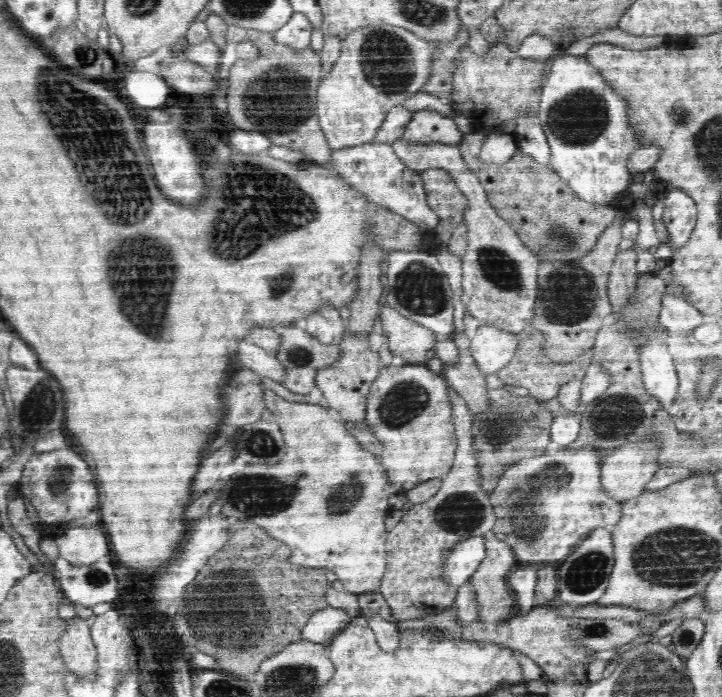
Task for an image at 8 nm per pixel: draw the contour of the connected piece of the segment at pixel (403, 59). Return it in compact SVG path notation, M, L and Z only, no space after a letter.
M386 23L363 26L346 35L339 57L317 87L319 125L330 148L373 142L386 113L426 86L432 51L428 41Z

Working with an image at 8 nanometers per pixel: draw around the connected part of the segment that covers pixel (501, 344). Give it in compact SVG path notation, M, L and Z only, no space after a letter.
M482 325L471 339L470 351L482 374L494 374L512 361L518 348L518 337L498 327Z

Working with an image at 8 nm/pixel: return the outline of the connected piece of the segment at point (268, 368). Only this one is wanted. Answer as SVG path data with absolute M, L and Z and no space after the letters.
M240 340L238 360L262 378L268 377L281 384L281 380L285 377L284 367L272 353L254 344L248 344L246 340Z

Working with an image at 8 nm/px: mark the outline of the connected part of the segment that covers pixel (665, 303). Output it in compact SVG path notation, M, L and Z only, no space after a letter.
M666 294L662 298L659 324L664 324L670 334L688 334L702 324L702 314L690 302Z

